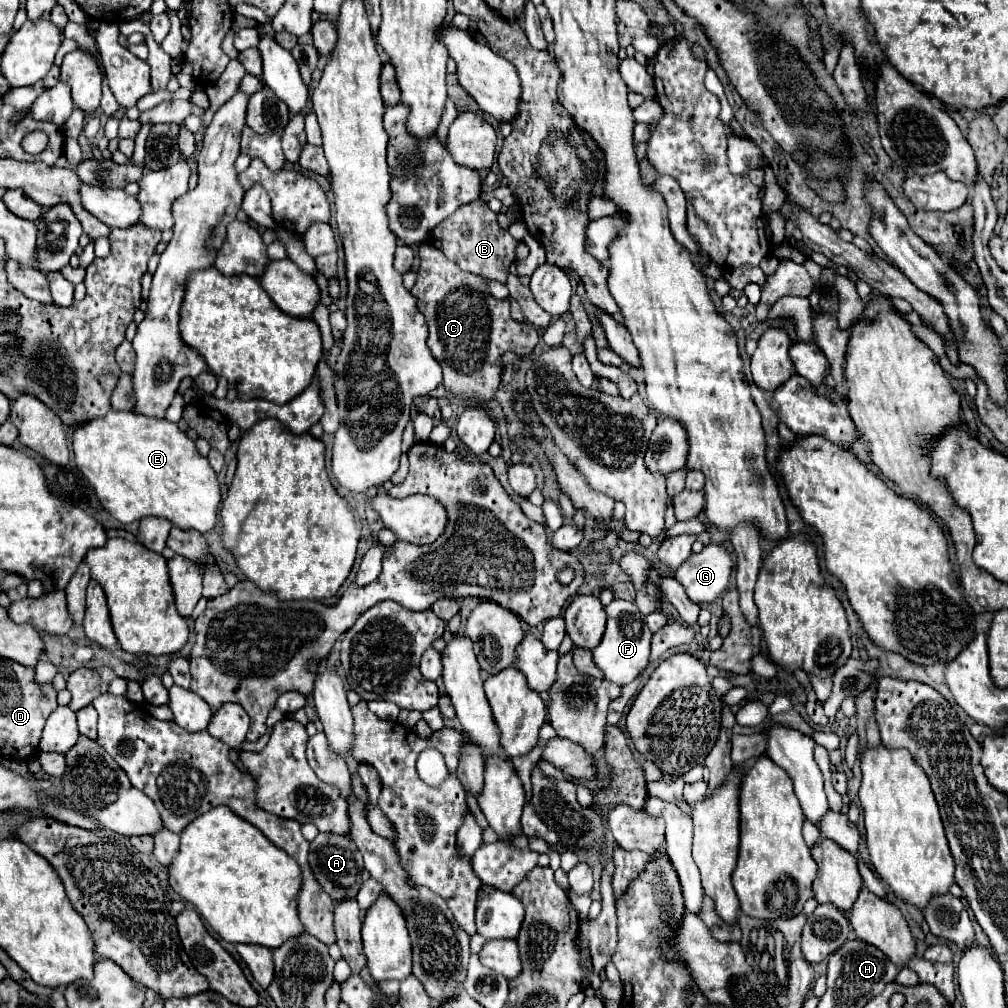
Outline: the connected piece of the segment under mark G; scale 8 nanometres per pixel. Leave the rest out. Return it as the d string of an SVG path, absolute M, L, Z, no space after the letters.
M706 545L700 553L692 553L674 577L684 585L692 603L710 605L724 593L732 565L732 555L722 545Z

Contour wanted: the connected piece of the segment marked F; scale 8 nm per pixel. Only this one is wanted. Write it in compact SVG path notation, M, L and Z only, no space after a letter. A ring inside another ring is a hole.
M614 599L606 607L606 615L608 615L606 631L604 631L602 641L592 649L592 659L594 659L596 667L604 673L606 681L626 685L632 679L636 679L636 675L640 671L646 669L646 665L648 665L648 647L650 647L652 633L650 633L646 621L642 619L642 613L640 613L640 609L636 607L634 601Z

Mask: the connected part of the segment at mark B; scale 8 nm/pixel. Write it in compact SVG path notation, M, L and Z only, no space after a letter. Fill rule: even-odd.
M472 201L464 207L458 207L448 219L444 219L430 237L432 245L438 247L450 261L454 261L462 271L482 275L488 279L496 279L500 283L506 281L508 267L516 261L514 249L518 241L510 233L498 233L496 213L482 201ZM462 227L468 227L468 235L462 233Z

